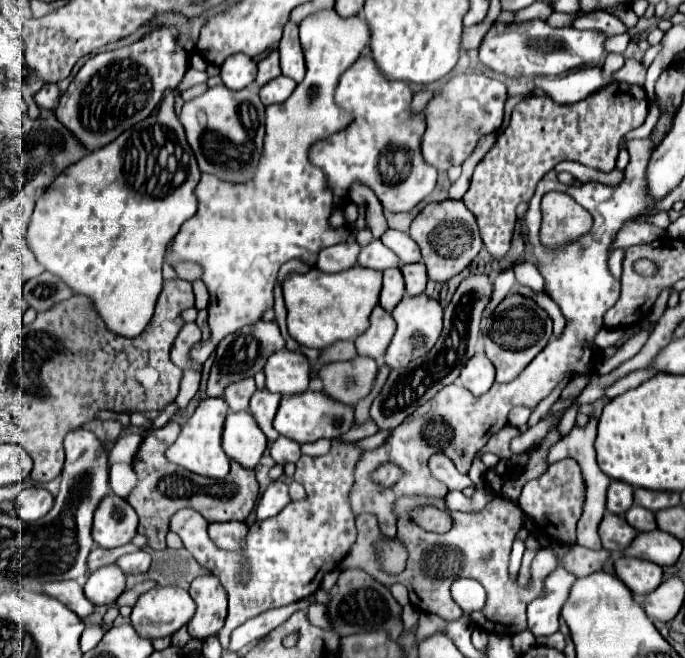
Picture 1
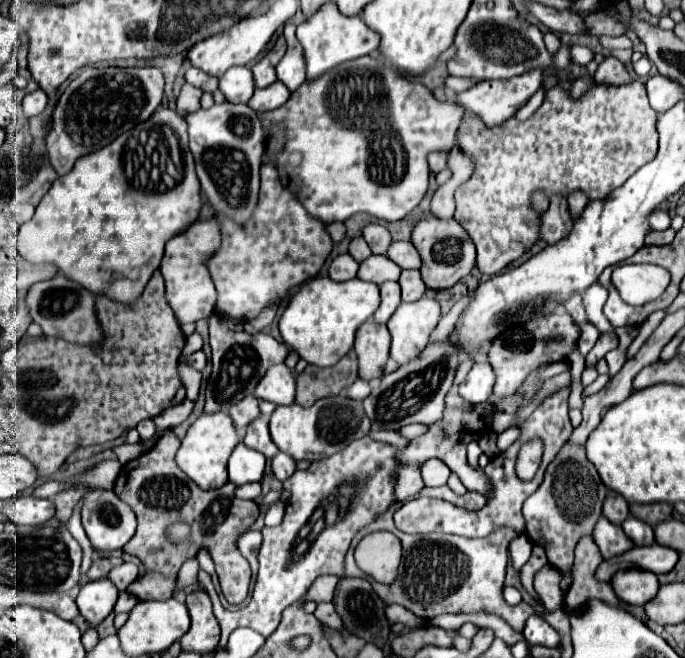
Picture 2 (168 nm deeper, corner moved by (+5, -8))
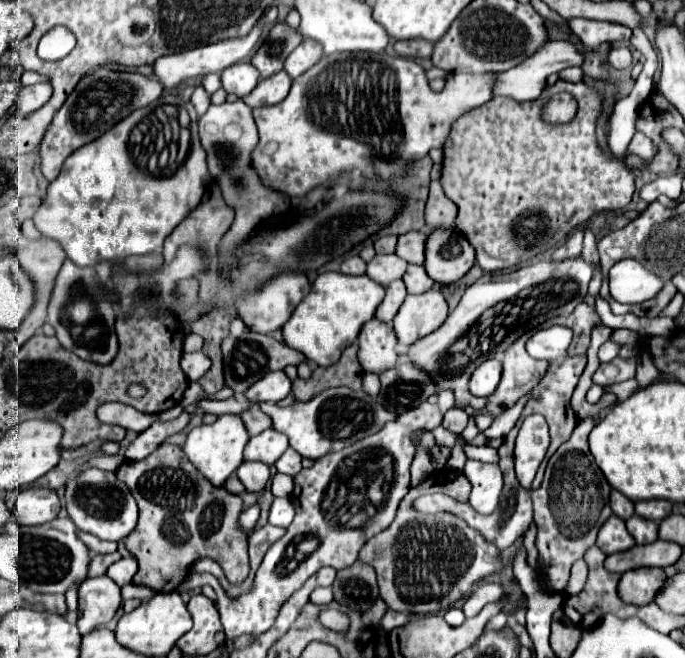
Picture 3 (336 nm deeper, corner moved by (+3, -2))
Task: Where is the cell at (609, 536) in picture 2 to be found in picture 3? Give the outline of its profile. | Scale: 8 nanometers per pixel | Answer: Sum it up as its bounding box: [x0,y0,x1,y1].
[597,515,635,555]

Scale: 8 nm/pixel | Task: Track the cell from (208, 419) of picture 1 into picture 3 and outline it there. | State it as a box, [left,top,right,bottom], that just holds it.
[183,415,249,485]

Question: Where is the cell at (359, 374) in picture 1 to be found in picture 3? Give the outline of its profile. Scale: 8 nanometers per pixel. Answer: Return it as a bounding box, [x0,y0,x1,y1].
[363,373,379,397]

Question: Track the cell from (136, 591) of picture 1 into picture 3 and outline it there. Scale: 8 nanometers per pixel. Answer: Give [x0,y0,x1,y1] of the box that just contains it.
[117,443,247,593]

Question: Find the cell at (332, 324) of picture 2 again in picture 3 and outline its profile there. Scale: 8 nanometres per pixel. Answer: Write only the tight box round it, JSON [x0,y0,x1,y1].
[283,272,385,367]

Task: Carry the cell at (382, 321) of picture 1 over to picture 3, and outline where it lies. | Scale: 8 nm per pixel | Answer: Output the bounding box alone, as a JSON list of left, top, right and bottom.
[357,317,399,375]

